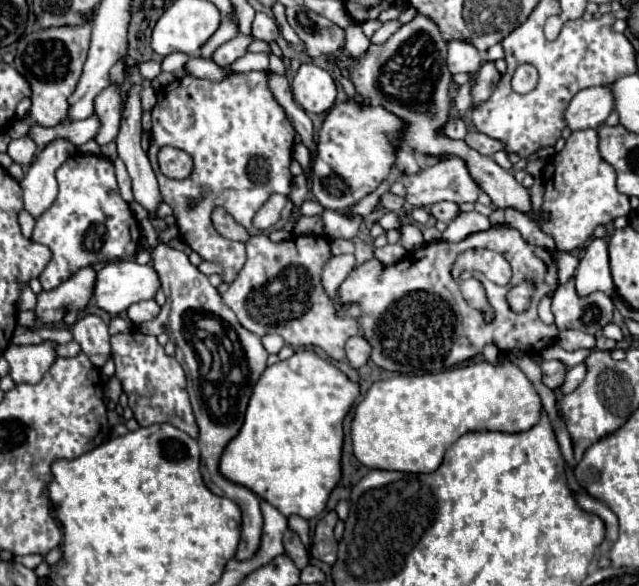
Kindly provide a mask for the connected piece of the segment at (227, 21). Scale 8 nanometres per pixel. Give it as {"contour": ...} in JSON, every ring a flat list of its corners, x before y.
{"contour":[[225,17,225,19,221,21,219,29,217,29,217,31,211,35,211,39,203,45,203,49,201,49,201,57,209,59,209,57,211,57,211,53,213,53,219,45,223,45,225,41,229,41,229,39,237,37,237,35,239,35,237,31,239,31,239,29,237,29,235,21,233,21,231,17]]}

